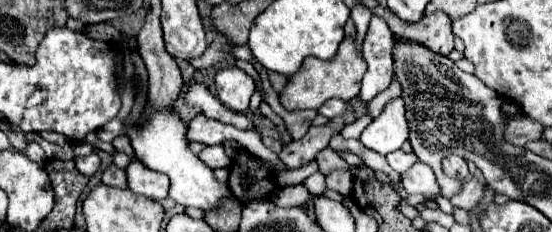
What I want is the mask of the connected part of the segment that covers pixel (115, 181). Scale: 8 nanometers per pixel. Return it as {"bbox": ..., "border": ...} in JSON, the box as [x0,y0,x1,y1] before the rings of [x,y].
{"bbox":[103,165,127,187],"border":[[[107,165],[107,169],[103,171],[103,183],[107,185],[113,185],[113,187],[127,187],[127,181],[125,181],[125,175],[123,175],[123,169],[119,169],[117,165]]]}

